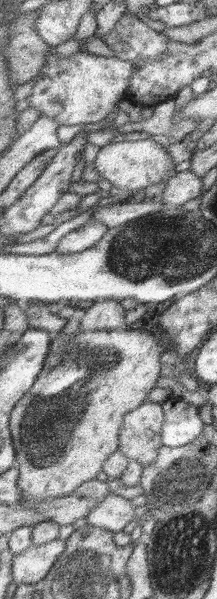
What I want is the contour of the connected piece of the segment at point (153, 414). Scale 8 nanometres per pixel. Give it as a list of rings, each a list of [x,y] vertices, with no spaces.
[[[150,400],[141,403],[136,409],[128,411],[122,417],[122,425],[120,425],[120,431],[118,431],[117,449],[129,460],[140,462],[142,467],[154,462],[158,455],[157,449],[162,445],[160,434],[163,421],[162,403],[153,403]]]

